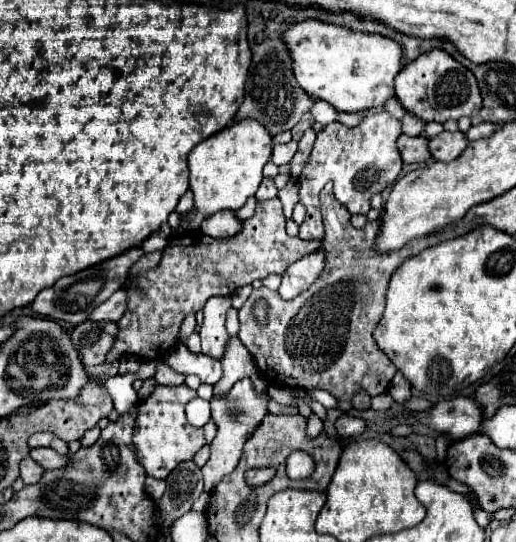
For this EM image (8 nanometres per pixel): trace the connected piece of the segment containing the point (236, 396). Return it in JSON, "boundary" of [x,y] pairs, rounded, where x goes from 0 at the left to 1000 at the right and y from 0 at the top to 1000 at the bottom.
{"boundary":[[[481,696],[465,699],[453,707],[453,714],[446,718],[442,729],[434,732],[415,732],[407,740],[411,747],[411,773],[422,784],[422,799],[415,806],[415,814],[407,817],[407,847],[403,854],[391,862],[391,876],[395,876],[395,902],[407,910],[426,887],[430,880],[446,876],[469,839],[469,825],[481,814],[481,806],[496,795],[496,788],[504,784],[504,777],[512,773],[512,766],[519,762],[516,747],[519,747],[519,729],[508,725],[500,729],[488,714],[488,703]]]}

